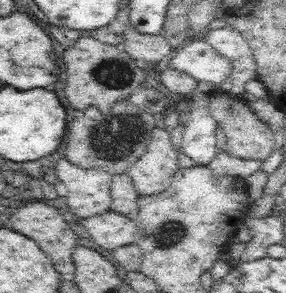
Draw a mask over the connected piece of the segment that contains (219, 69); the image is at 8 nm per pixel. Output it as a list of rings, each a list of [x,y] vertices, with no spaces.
[[[192,40],[175,48],[168,66],[192,76],[197,82],[211,81],[219,86],[233,70],[233,62],[204,40]]]

